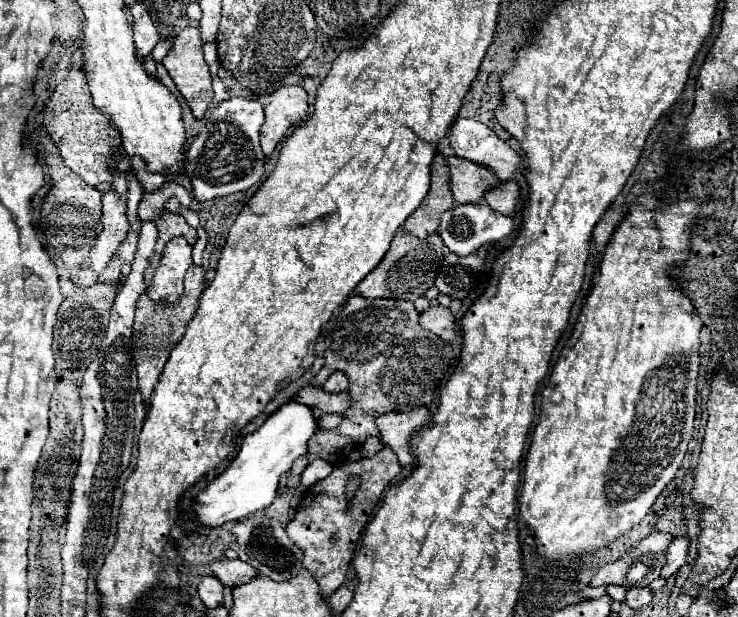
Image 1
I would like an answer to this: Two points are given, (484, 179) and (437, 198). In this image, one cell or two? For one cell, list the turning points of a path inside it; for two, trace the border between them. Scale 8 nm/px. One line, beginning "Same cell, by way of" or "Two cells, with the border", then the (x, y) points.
Two cells, with the border (447, 158), (446, 165), (447, 176), (449, 178), (449, 188), (452, 197), (454, 198), (455, 204)

